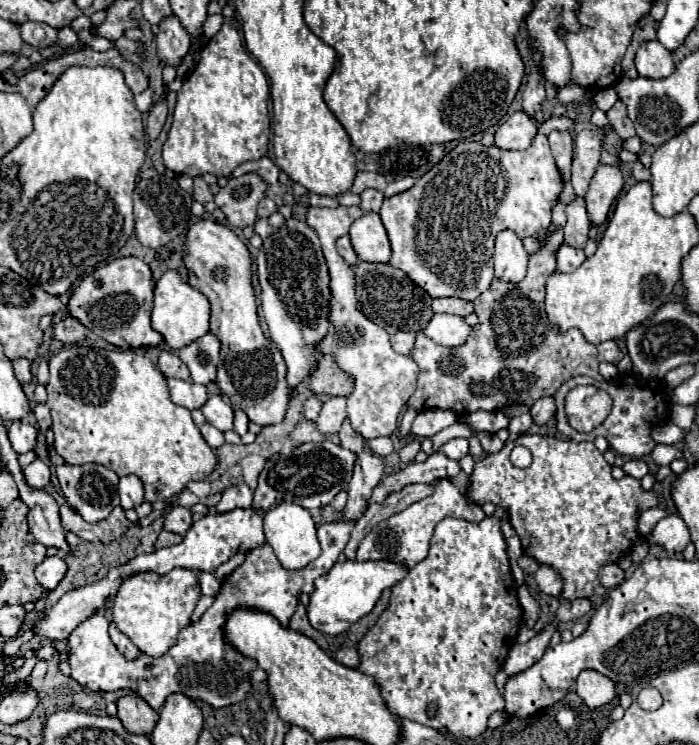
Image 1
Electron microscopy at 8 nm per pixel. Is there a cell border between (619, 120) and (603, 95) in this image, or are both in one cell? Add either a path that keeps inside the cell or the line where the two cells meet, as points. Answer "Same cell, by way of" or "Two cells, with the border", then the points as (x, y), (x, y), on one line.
Two cells, with the border (607, 113), (614, 107), (614, 104), (617, 102), (617, 100)

